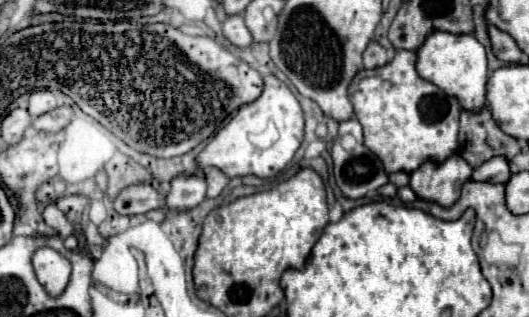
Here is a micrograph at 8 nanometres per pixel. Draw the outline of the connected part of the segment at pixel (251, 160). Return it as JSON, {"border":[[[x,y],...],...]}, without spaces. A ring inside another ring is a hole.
{"border":[[[266,74],[262,94],[252,104],[244,104],[236,116],[218,134],[214,134],[206,148],[196,156],[196,164],[200,170],[208,166],[220,168],[228,178],[246,174],[270,178],[292,160],[302,144],[302,136],[304,116],[296,96],[274,74]]]}

